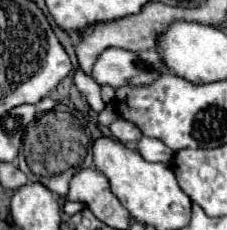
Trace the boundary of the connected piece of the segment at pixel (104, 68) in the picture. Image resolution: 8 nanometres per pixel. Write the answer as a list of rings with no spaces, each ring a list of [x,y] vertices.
[[[107,48],[93,66],[93,78],[97,84],[109,84],[121,88],[125,84],[149,86],[169,68],[161,60],[159,50],[129,52],[121,48]]]

